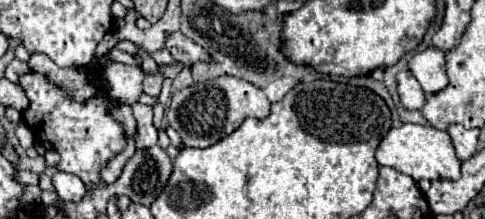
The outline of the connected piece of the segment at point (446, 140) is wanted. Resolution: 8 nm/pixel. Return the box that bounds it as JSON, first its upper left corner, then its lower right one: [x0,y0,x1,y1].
[377,124,461,180]

